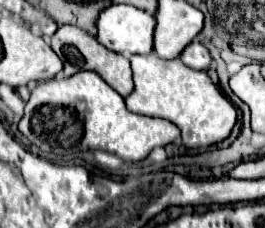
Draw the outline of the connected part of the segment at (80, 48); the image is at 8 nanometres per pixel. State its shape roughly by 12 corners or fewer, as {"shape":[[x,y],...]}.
{"shape":[[76,25],[52,35],[66,73],[96,71],[122,97],[132,91],[128,57]]}

